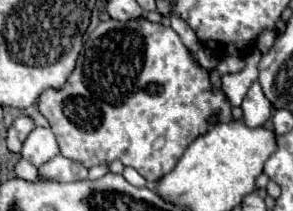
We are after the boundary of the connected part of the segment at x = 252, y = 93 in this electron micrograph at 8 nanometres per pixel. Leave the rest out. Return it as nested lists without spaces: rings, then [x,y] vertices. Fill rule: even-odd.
[[[258,81],[252,83],[252,87],[248,89],[242,101],[242,111],[244,111],[244,123],[248,127],[260,127],[270,119],[272,103],[264,97],[264,91],[260,89]]]

